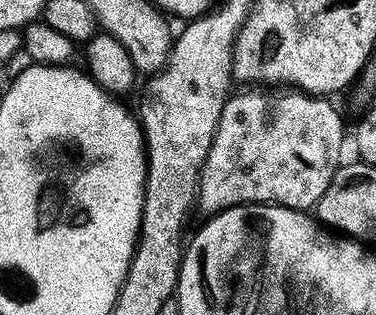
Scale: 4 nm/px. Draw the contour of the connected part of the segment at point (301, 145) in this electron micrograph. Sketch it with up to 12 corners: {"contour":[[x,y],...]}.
{"contour":[[245,88],[223,104],[202,215],[312,211],[345,126],[325,96]]}

